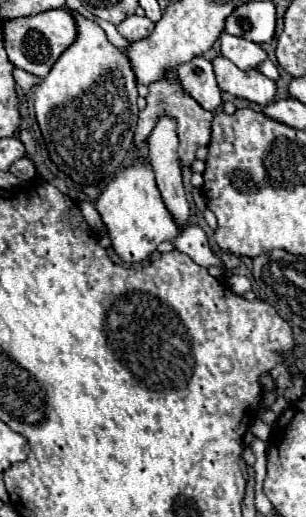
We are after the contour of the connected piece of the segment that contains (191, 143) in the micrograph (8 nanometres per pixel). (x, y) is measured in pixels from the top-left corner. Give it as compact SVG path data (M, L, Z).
M164 77L162 81L156 81L152 85L148 86L148 95L146 95L146 109L140 111L138 114L138 129L136 129L136 135L134 135L134 149L140 149L148 137L150 137L150 131L154 129L156 121L160 117L172 117L176 121L176 133L178 133L178 139L180 139L180 145L178 145L178 155L180 155L180 165L182 167L190 167L192 161L196 159L194 153L198 149L198 143L210 143L210 127L212 127L212 119L214 119L214 113L202 109L180 85L178 79L174 77Z

